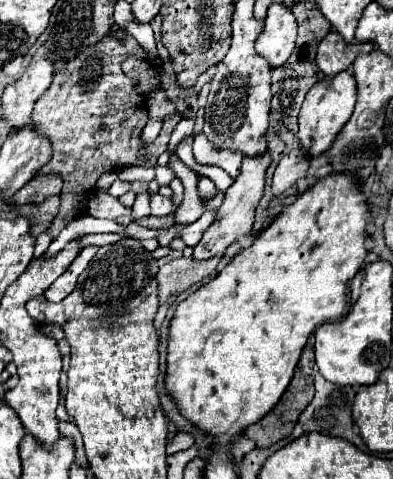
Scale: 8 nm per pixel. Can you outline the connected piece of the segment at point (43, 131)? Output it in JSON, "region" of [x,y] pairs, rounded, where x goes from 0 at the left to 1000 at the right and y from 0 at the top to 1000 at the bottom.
{"region":[[[270,73],[239,98],[209,106],[198,123],[178,123],[153,144],[137,144],[132,177],[87,219],[81,269],[97,282],[112,282],[132,303],[132,332],[97,353],[97,365],[148,361],[163,374],[148,449],[117,478],[127,495],[148,495],[178,461],[224,441],[224,415],[260,361],[351,344],[361,332],[377,332],[382,349],[392,349],[402,324],[427,307],[453,240],[422,244],[402,290],[377,311],[361,307],[356,278],[377,248],[372,203],[361,203],[361,194],[305,144],[305,132],[326,115],[372,123],[372,111],[341,77],[321,77],[321,90],[305,90],[285,73]]]}

